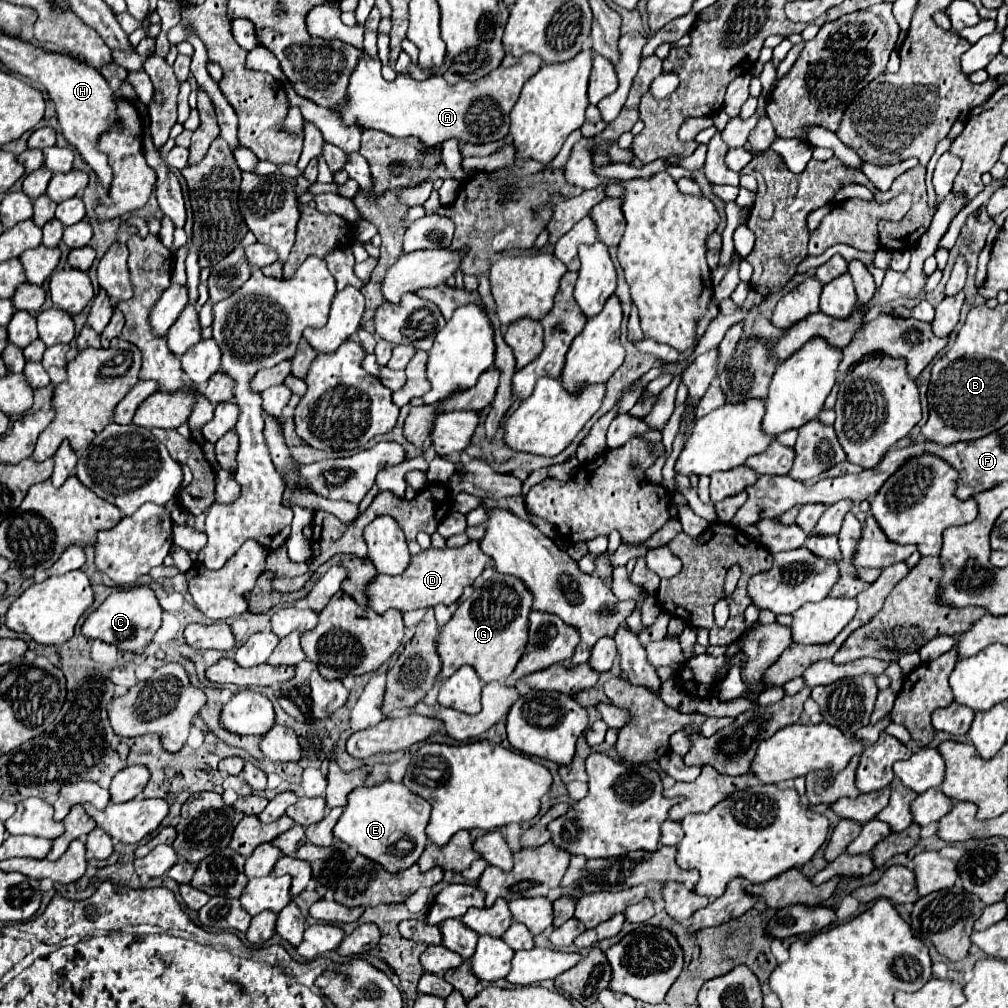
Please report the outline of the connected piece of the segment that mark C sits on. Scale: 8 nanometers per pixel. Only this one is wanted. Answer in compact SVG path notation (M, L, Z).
M135 586L129 590L117 590L111 596L107 596L107 600L93 612L87 616L87 620L83 622L83 634L87 638L99 638L107 644L117 646L119 650L139 650L151 644L155 632L161 628L161 616L163 616L163 608L157 602L155 592L149 586Z

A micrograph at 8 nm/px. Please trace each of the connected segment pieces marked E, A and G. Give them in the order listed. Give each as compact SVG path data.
M385 780L371 788L355 788L349 794L349 802L333 828L333 834L359 854L383 864L389 872L399 872L413 866L429 844L425 834L429 814L431 804L427 804L419 794L413 794L403 782Z
M365 54L351 74L349 102L335 110L343 116L345 124L359 122L363 128L375 128L395 138L417 136L427 146L443 144L449 138L469 144L487 144L509 134L511 108L515 106L523 84L541 68L541 64L543 60L535 54L523 54L519 58L507 54L501 66L487 76L451 86L441 76L419 82L405 72L393 82L387 82L381 76L381 61Z
M495 572L483 586L473 588L473 594L457 606L453 618L439 634L437 652L443 662L439 678L449 678L463 664L471 664L483 682L507 678L525 652L531 606L531 590L511 574Z

